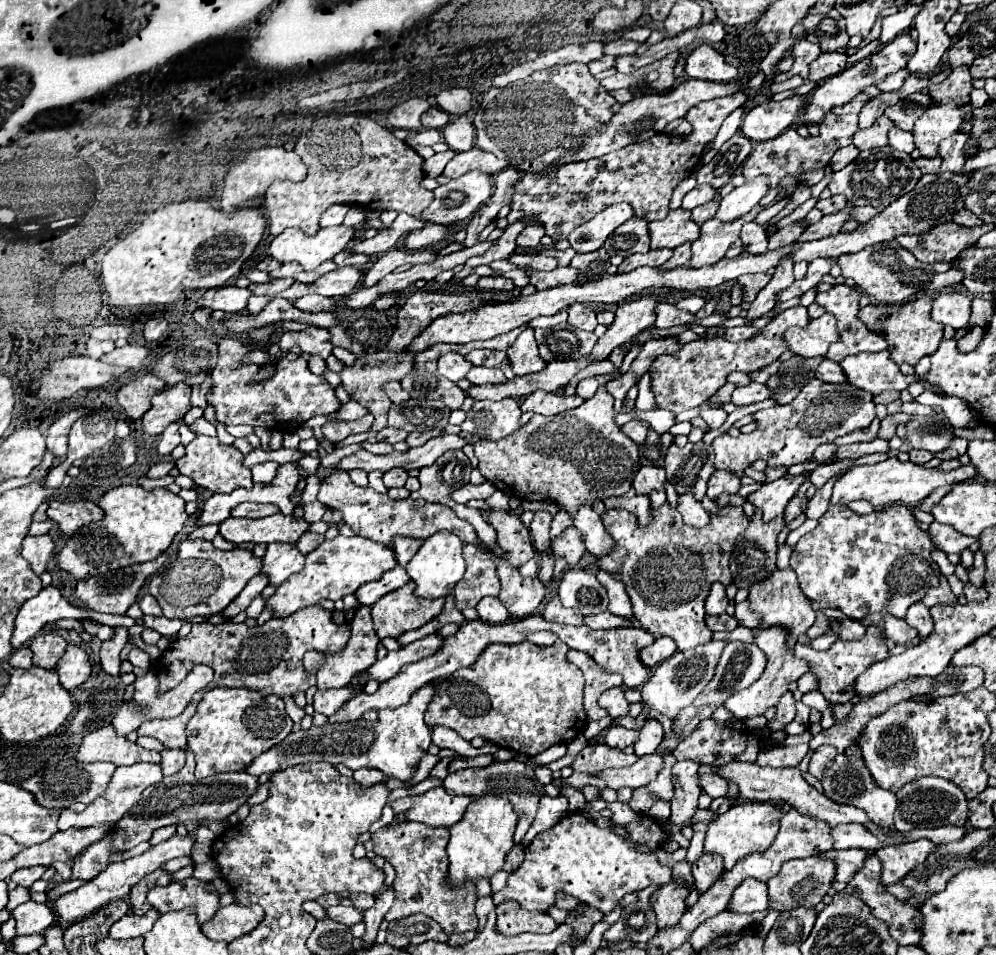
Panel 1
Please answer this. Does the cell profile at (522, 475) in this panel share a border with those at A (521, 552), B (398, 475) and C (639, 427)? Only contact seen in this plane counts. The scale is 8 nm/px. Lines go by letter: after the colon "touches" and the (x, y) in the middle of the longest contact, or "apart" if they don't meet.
A: touches (503, 492)
B: apart
C: touches (629, 437)

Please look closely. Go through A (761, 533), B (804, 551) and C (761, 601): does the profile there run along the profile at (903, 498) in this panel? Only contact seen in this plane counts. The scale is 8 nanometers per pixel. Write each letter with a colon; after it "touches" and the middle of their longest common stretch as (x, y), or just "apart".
A: apart
B: touches (899, 504)
C: apart

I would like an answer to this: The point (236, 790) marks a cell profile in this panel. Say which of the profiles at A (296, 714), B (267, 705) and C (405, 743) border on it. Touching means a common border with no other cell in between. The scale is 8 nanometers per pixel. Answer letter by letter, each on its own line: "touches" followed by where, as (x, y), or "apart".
A: apart
B: touches (212, 774)
C: touches (251, 774)

